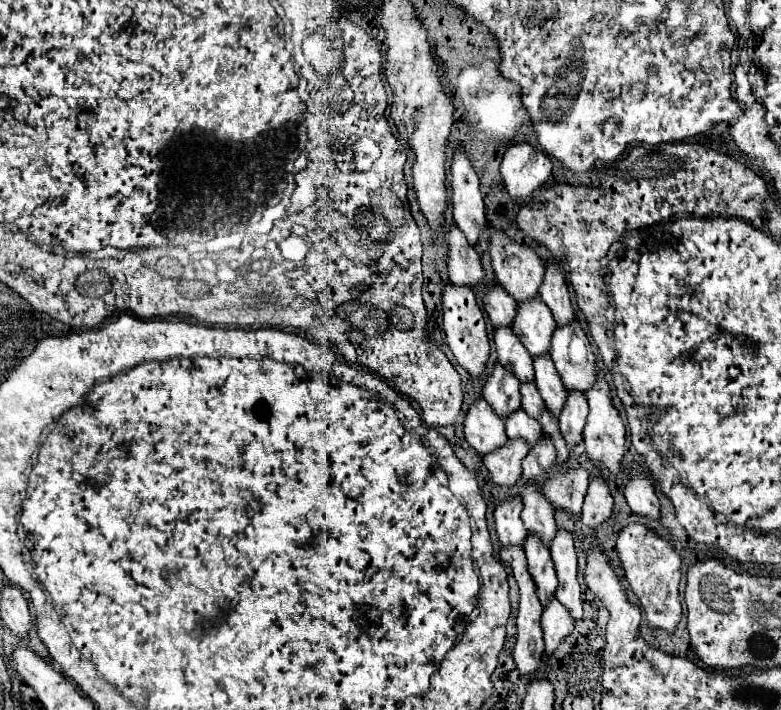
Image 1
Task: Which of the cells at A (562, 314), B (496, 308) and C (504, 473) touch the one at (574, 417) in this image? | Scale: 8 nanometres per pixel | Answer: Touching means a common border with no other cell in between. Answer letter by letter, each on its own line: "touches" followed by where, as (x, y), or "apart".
A: apart
B: apart
C: apart

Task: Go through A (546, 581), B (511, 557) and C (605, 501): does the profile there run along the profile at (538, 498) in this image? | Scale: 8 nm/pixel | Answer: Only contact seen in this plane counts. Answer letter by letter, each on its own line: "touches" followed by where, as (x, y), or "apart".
A: touches (539, 540)
B: apart
C: apart

